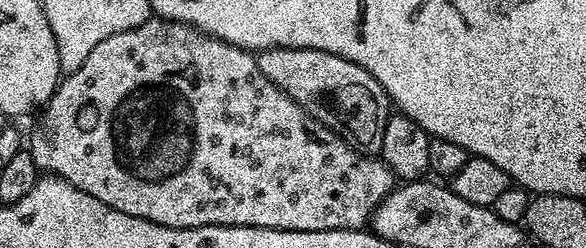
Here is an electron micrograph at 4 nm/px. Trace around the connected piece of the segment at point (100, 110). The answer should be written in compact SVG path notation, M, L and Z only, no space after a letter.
M152 16L144 24L140 24L131 30L124 32L116 32L116 36L108 36L108 40L100 40L100 44L96 44L96 48L92 48L92 52L84 59L84 64L80 64L80 68L76 68L74 73L67 74L58 83L58 87L54 89L54 94L50 97L50 101L46 103L44 109L37 115L38 123L34 126L30 138L28 134L28 149L32 160L36 160L36 168L40 172L55 178L62 178L68 184L72 184L76 188L80 188L84 192L88 192L88 196L96 196L96 200L100 200L104 204L108 204L112 208L116 208L116 212L124 212L128 216L136 216L140 220L148 220L152 224L160 224L164 228L204 228L205 226L259 226L265 230L291 230L292 232L324 232L325 230L361 230L369 223L374 216L374 209L379 206L390 191L396 185L396 179L381 157L362 154L359 150L354 150L340 136L336 136L336 132L332 132L328 128L324 128L324 124L320 124L312 116L308 116L308 112L304 112L304 108L300 108L300 104L296 104L285 94L276 84L272 84L272 80L268 80L268 76L264 76L264 72L260 72L257 57L251 51L242 50L238 46L228 44L219 38L213 38L211 34L205 34L202 30L197 30L195 26L185 26L182 22L168 22L165 18Z

